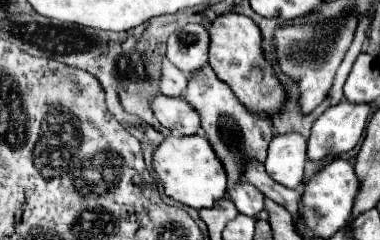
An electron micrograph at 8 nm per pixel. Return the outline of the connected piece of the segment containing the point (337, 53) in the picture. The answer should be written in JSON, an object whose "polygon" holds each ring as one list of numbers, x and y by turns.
{"polygon":[[347,18,333,26,283,26,275,32,275,46,279,46,277,62,283,72,291,74,299,82,303,112,311,112,329,94,335,72,353,42,355,26,355,18]]}

